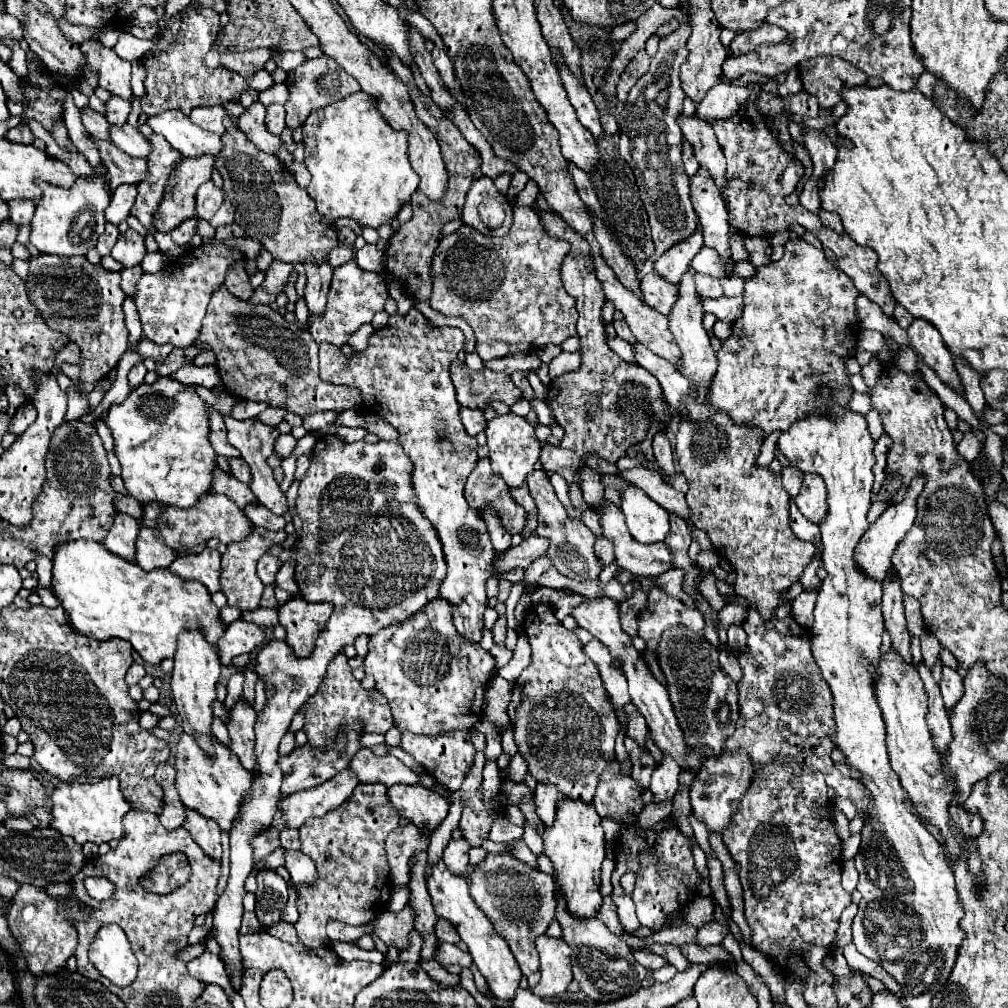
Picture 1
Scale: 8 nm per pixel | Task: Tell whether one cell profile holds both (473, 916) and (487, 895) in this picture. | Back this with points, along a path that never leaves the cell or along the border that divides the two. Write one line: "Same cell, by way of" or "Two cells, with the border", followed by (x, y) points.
Two cells, with the border (467, 876), (469, 892), (474, 903), (486, 913), (486, 917), (492, 921), (492, 925), (496, 928), (498, 935), (506, 940), (523, 975)

